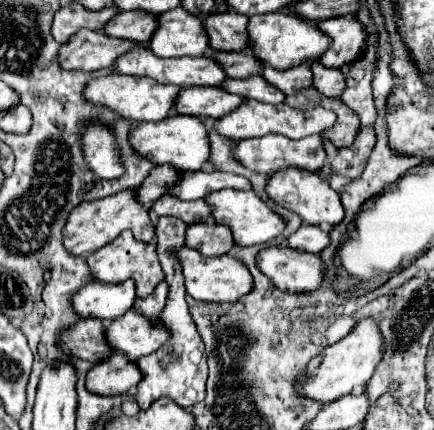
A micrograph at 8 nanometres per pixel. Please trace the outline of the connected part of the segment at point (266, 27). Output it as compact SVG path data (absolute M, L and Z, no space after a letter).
M268 12L250 16L248 34L252 40L254 56L260 58L266 66L274 68L290 68L300 64L302 60L316 58L320 56L320 52L328 50L328 44L332 44L332 40L328 40L328 36L324 36L324 32L316 28L316 22L304 20L296 12Z

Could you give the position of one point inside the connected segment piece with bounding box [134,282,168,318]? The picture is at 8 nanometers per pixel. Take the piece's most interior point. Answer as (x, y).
(151, 306)

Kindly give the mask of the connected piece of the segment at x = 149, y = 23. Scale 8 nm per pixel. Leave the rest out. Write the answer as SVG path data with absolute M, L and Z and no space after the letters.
M118 12L114 20L110 20L104 28L108 36L116 38L128 38L136 42L146 42L158 28L158 16L150 12Z

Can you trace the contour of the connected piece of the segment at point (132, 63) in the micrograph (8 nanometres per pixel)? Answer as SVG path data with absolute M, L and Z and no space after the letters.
M140 46L122 54L116 60L116 70L122 72L122 74L132 74L132 76L150 76L160 84L176 84L176 86L182 86L182 88L186 88L186 86L220 86L228 78L224 68L220 68L220 64L216 64L216 60L212 60L208 56L200 56L200 58L160 58L152 50L140 48Z

